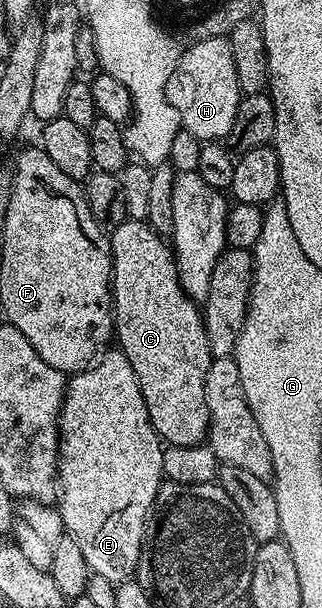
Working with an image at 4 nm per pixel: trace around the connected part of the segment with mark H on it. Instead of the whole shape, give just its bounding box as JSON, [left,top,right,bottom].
[167,37,241,143]

